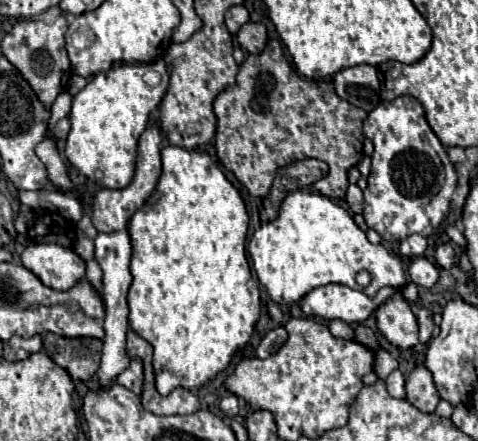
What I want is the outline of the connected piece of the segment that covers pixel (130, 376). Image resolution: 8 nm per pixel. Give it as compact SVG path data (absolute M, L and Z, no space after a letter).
M132 359L128 369L116 377L116 383L126 389L132 389L136 395L140 395L142 393L142 363L140 363L140 359Z

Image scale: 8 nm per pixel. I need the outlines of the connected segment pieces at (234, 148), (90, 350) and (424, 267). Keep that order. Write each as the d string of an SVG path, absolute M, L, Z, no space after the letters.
M274 41L274 45L266 47L258 55L246 55L236 79L238 79L236 85L226 87L214 101L214 113L218 117L216 155L220 163L234 173L234 177L248 189L252 197L266 197L278 167L308 157L322 159L328 163L330 171L324 179L316 183L316 189L330 199L342 199L348 187L346 173L352 165L356 165L362 159L362 121L366 119L368 113L340 99L334 91L332 81L328 79L310 81L300 77L286 61L278 41Z
M44 333L46 353L66 369L74 379L88 381L96 371L102 355L102 341L96 337L62 337Z
M414 257L408 267L408 275L416 285L422 287L432 287L438 281L438 269L426 257Z

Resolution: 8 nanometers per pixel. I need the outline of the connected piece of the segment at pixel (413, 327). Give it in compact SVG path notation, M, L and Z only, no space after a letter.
M402 295L390 297L376 311L378 329L396 347L408 349L418 343L418 323Z

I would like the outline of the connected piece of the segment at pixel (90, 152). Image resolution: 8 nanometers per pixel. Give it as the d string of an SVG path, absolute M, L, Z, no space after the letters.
M162 61L158 63L118 63L108 71L98 73L74 99L72 99L72 111L70 111L70 123L72 129L66 139L66 157L68 161L84 173L90 181L94 181L100 187L108 189L122 189L126 187L134 177L134 161L136 161L136 147L138 137L146 129L150 115L158 109L162 97L168 89L168 71Z

